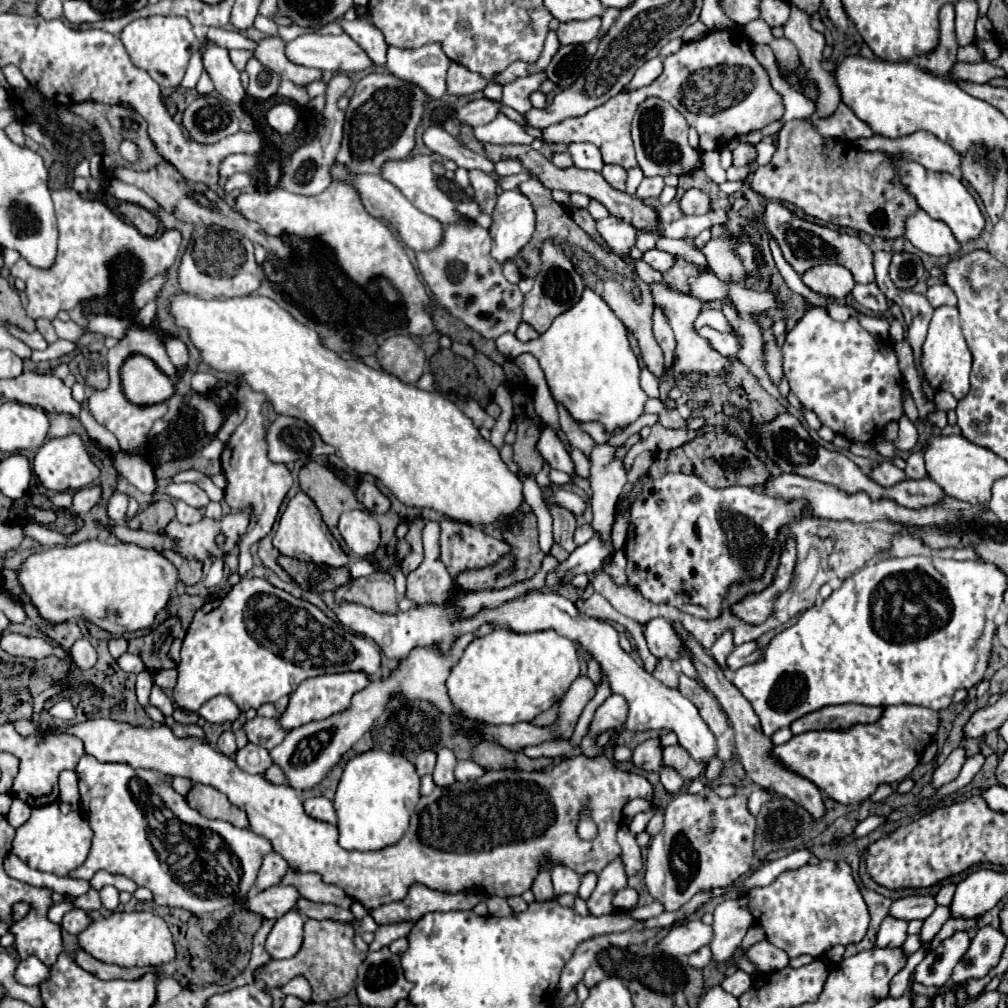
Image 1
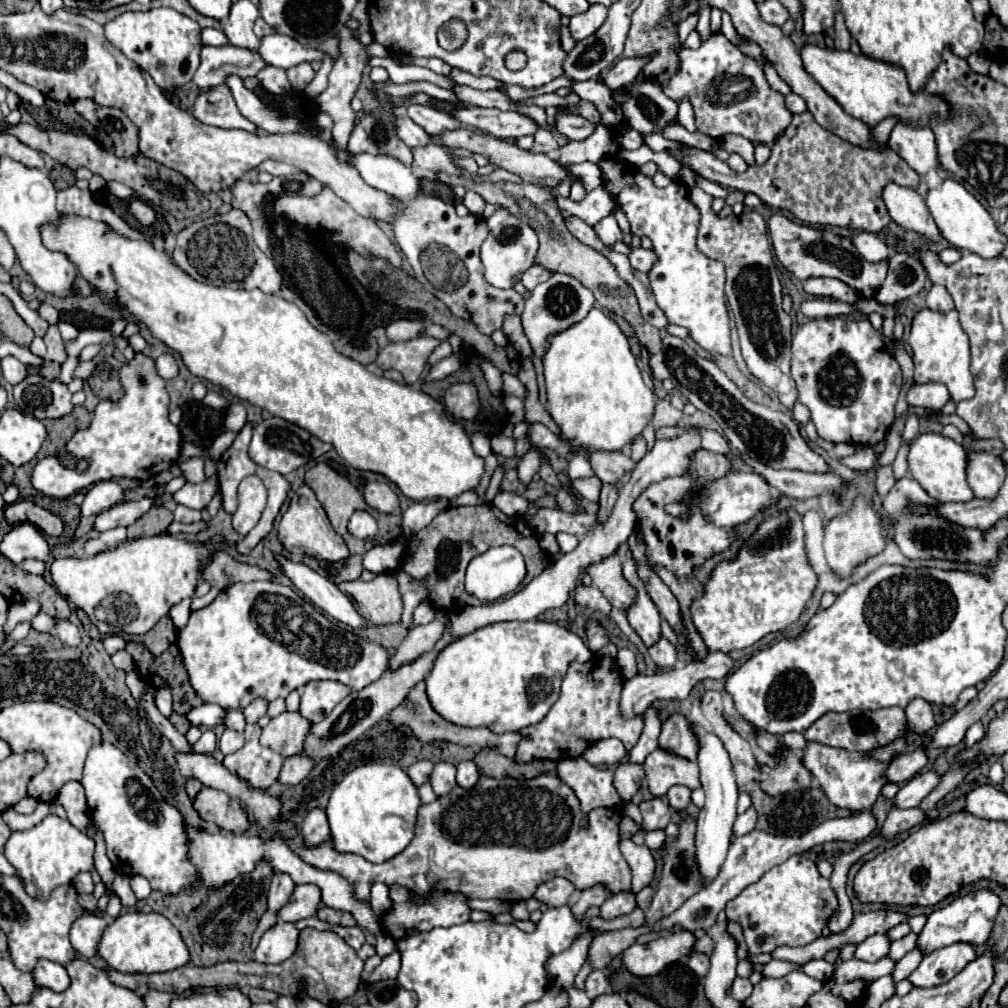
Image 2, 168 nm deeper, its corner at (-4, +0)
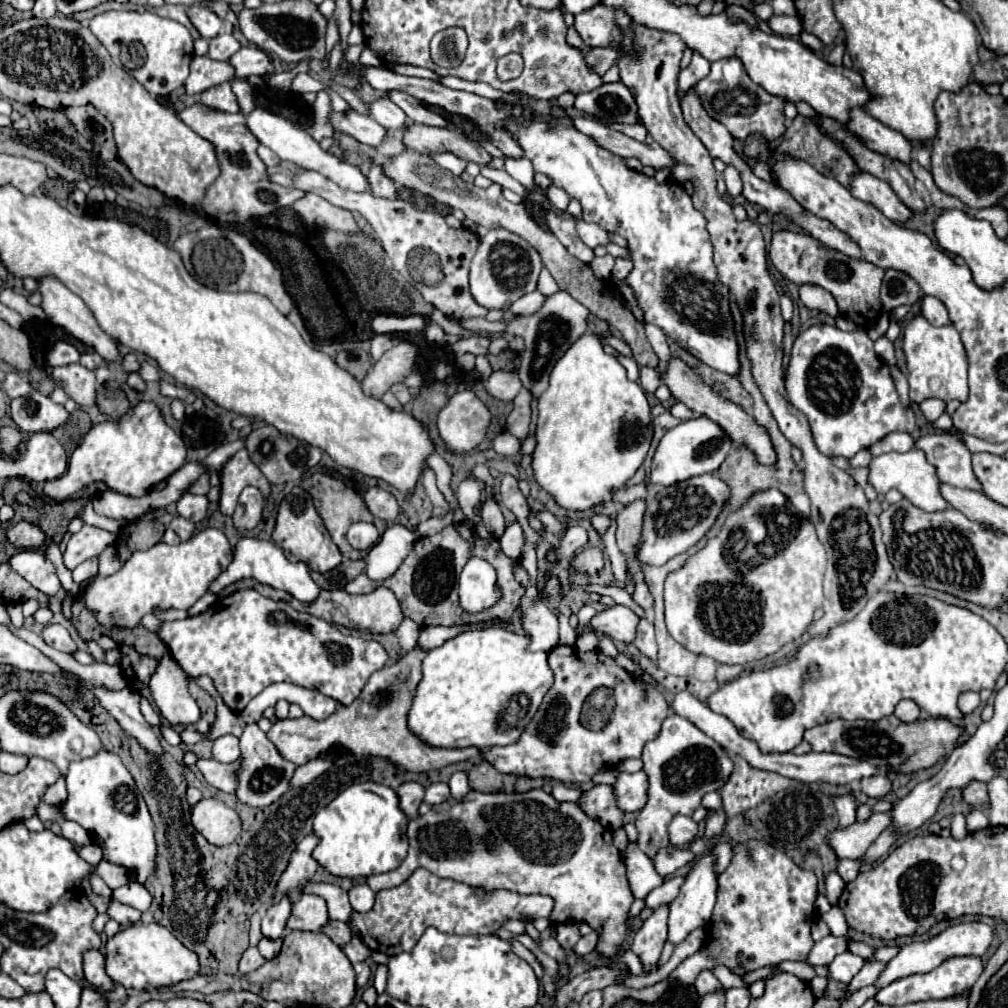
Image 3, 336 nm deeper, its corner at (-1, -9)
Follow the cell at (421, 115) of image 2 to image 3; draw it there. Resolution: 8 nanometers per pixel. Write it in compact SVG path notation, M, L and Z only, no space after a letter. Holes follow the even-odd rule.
M377 99L369 103L367 109L369 109L369 115L385 129L393 129L393 131L405 129L405 123L407 123L405 113L397 105L393 105L389 99Z

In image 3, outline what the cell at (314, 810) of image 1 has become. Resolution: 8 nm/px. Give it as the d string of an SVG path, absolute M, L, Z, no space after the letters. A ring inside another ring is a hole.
M307 835L297 845L297 849L291 853L285 873L281 873L281 877L277 879L277 889L273 893L273 903L281 901L281 897L289 897L289 899L295 901L303 893L301 885L307 885L311 881L311 877L315 875L317 867L319 867L317 861L311 857L315 845L317 845L317 837Z

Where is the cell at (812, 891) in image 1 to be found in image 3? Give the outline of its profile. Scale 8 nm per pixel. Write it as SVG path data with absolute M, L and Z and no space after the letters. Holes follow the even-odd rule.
M759 839L733 845L733 861L717 879L717 905L705 927L707 941L669 979L693 985L701 969L713 971L717 965L725 965L735 975L745 975L781 961L807 961L811 951L811 925L817 919L813 909L815 899L817 877L797 867L783 851Z

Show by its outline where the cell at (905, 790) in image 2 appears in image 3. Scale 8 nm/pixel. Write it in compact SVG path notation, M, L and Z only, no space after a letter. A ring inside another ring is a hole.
M891 811L889 813L873 813L869 821L865 823L853 823L847 829L835 829L827 843L837 853L839 859L859 859L867 847L879 837L881 831L887 829L891 823Z

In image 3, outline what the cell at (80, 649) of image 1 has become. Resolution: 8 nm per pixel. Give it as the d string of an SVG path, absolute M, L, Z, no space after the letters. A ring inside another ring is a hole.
M47 625L41 633L43 641L59 651L65 651L65 653L75 653L77 651L77 645L75 641L71 639L69 631L63 627L63 625Z

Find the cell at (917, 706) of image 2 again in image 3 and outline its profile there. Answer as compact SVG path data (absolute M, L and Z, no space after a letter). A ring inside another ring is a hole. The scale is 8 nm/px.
M901 699L897 705L895 705L895 713L893 713L897 719L905 721L905 723L913 723L919 719L919 707L915 701L911 699Z

